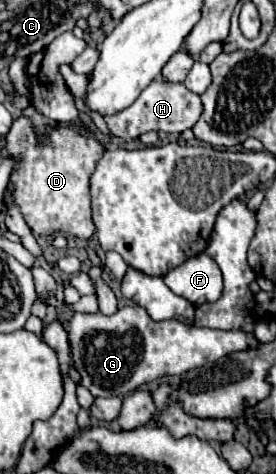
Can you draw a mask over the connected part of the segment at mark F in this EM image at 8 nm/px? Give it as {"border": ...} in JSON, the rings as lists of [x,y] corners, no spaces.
{"border":[[[206,253],[184,261],[182,265],[166,273],[162,279],[174,293],[186,297],[194,305],[216,301],[224,289],[220,269],[216,261]]]}

